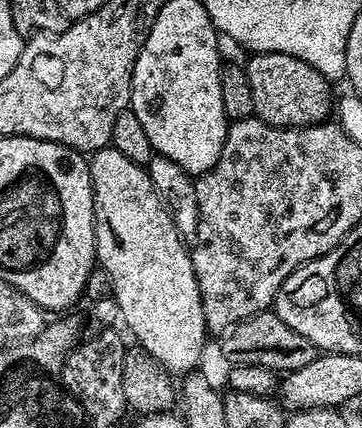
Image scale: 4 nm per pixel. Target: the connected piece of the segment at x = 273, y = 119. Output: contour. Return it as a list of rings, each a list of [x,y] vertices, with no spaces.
[[[287,54],[249,55],[244,65],[248,84],[252,84],[252,104],[257,117],[269,126],[316,126],[331,117],[336,94],[330,91],[331,79],[324,77],[304,60]]]

